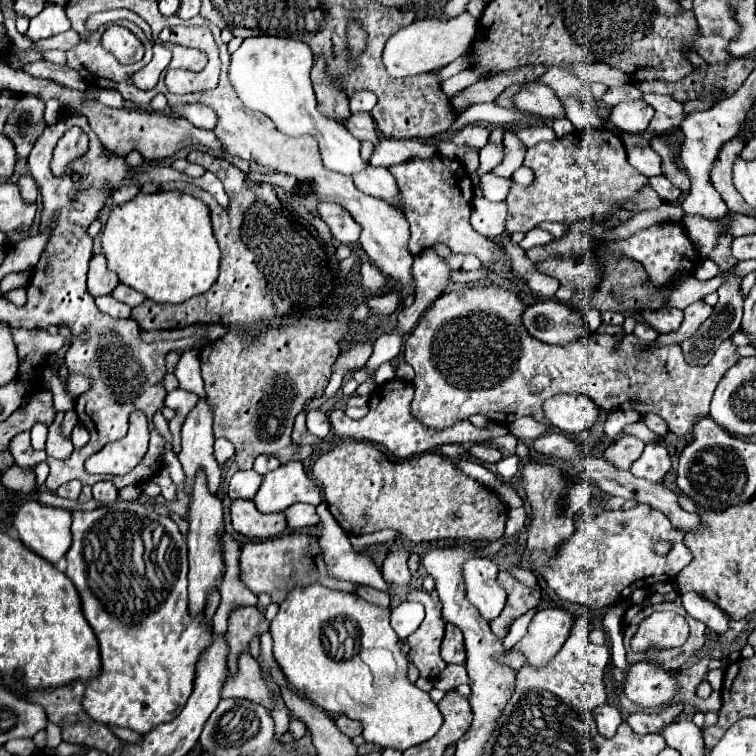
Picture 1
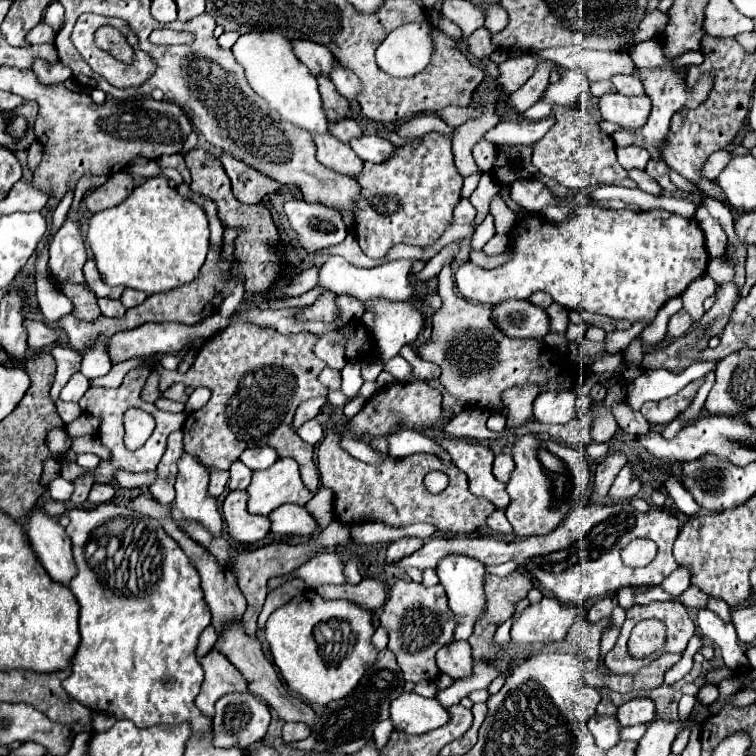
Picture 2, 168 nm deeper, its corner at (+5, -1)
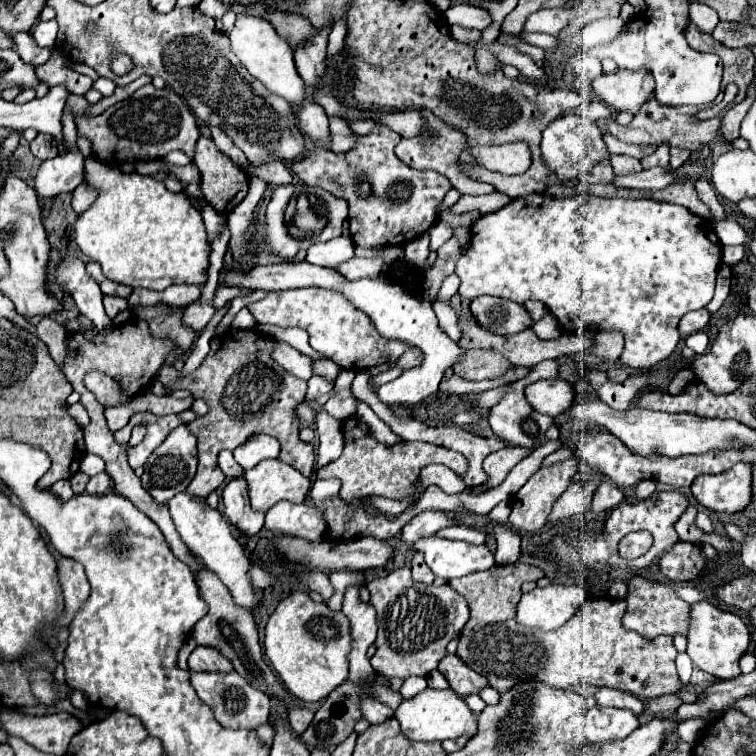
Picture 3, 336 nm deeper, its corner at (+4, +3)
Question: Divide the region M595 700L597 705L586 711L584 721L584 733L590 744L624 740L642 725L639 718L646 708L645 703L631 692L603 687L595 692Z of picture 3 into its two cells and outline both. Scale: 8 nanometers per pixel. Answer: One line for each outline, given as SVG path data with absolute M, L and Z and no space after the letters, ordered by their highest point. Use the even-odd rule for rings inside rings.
M603 687L595 692L597 706L631 710L639 717L646 708L643 699L634 696L631 692Z
M596 705L586 711L584 733L590 744L605 744L626 739L640 725L631 710Z

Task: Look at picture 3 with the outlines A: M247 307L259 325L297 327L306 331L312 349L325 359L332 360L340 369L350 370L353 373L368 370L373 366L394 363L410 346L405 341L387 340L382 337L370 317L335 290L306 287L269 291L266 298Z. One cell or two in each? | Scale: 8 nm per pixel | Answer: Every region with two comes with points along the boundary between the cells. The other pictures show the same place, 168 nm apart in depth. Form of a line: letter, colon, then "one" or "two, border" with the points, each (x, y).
A: one

